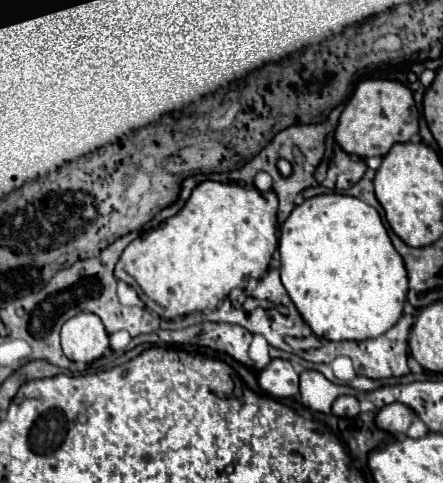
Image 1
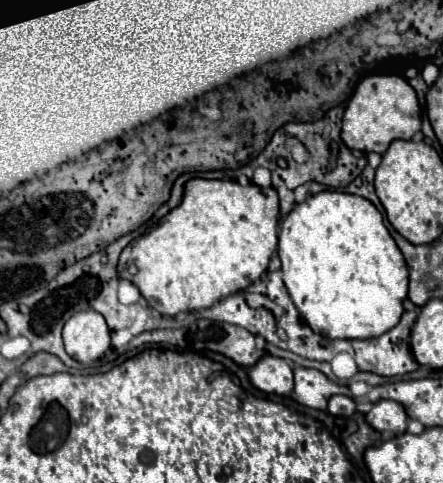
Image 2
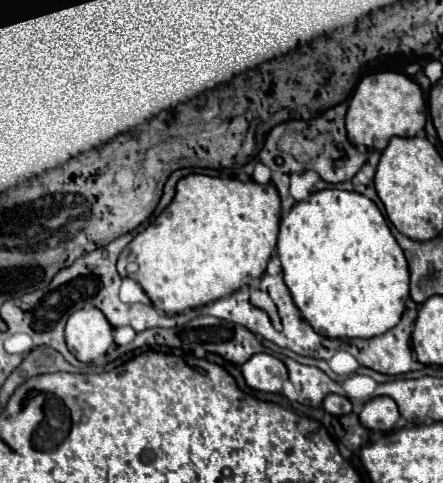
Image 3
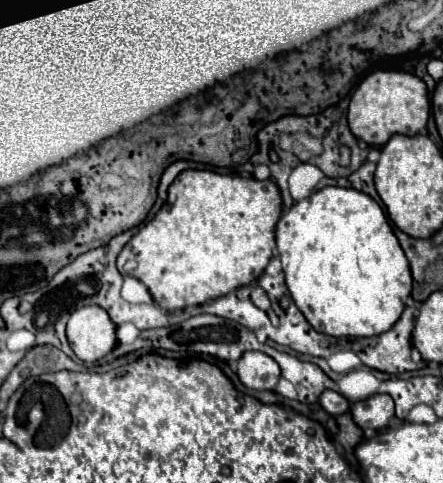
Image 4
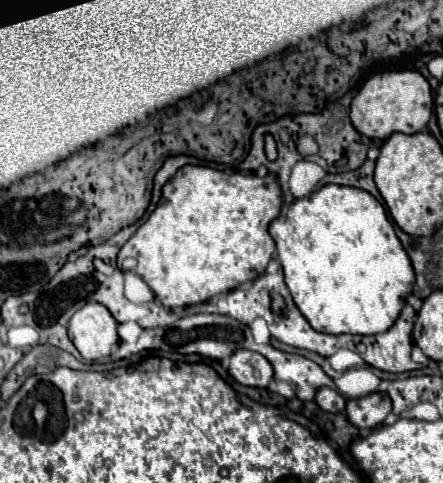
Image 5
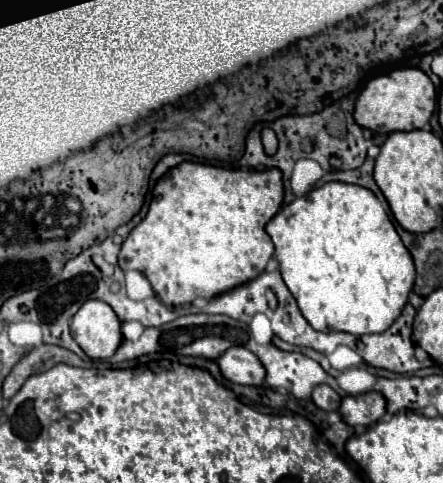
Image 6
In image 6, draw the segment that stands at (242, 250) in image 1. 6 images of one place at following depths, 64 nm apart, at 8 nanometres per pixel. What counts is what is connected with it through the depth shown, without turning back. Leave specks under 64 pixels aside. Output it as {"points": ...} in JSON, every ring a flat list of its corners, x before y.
{"points":[[182,162,180,166,172,168,164,178,160,178,160,182,154,188,154,200,150,204,150,210,146,214,146,218,130,232,130,236,124,240,118,262,126,262,126,268,130,270,138,270,142,272,148,282,152,284,154,292,158,294,158,298,168,304,168,306,180,306,180,304,190,304,196,298,212,298,216,294,222,294,230,288,236,288,248,280,254,280,260,272,264,272,268,260,274,254,274,244,270,240,270,236,266,234,264,226,270,218,274,218,282,206,282,198,284,198,284,188,282,188,282,174,280,170,272,168,272,170,264,170,264,172,256,172,256,170,224,170,224,168,216,168,216,166,206,166,206,164,198,164,198,162]]}

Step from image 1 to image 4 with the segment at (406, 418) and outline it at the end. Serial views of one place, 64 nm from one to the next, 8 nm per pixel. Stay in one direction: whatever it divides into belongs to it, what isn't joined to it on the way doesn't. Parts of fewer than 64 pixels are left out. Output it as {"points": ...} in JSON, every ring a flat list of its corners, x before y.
{"points":[[374,394,362,402,352,404,352,416,360,428,382,430,396,416,394,400,388,394]]}

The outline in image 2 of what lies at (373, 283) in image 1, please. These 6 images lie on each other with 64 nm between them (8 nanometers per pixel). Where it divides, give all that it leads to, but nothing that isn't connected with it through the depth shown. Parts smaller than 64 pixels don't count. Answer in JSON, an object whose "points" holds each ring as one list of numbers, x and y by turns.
{"points":[[320,192,320,194,314,194,310,198,306,198,302,204,296,204,292,208,292,212,282,220,280,224,280,236,278,236,278,256,280,256,280,262,282,262,282,274,284,274,284,284,290,292,290,298,292,302,296,304,298,312,302,314,302,318,306,320,306,324,320,336,324,338,376,338,380,334,384,334,386,330,394,328,404,312,404,306,402,302,406,300,408,296,408,268,406,268,406,262,404,262,404,256,402,252,398,250,394,238,390,236,388,228,384,226,384,218,382,214,376,210,376,206,360,196,354,196,354,194,344,194,344,192]]}

